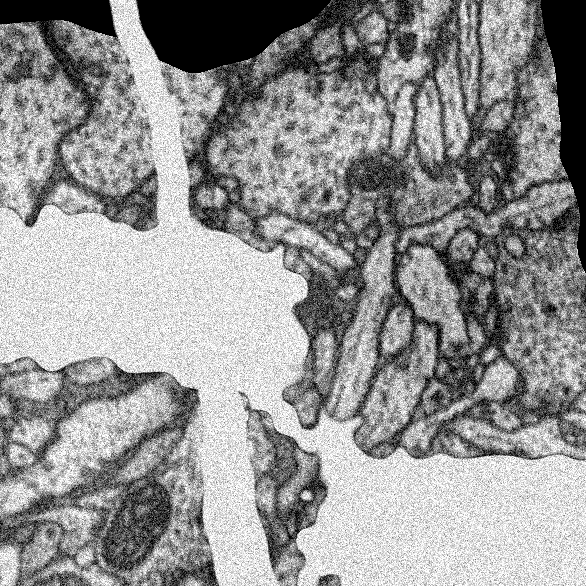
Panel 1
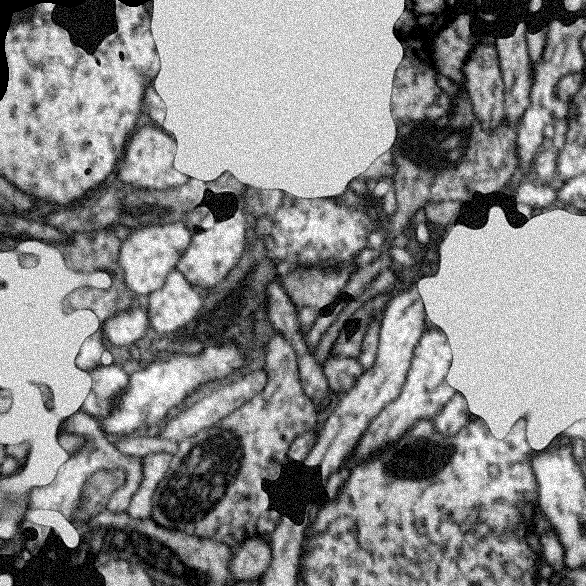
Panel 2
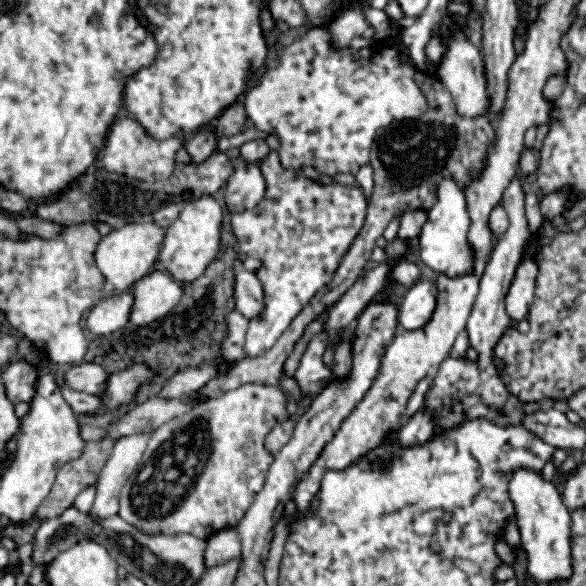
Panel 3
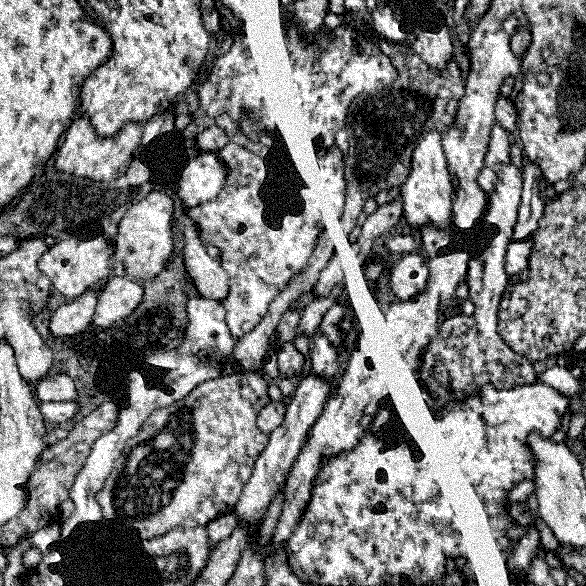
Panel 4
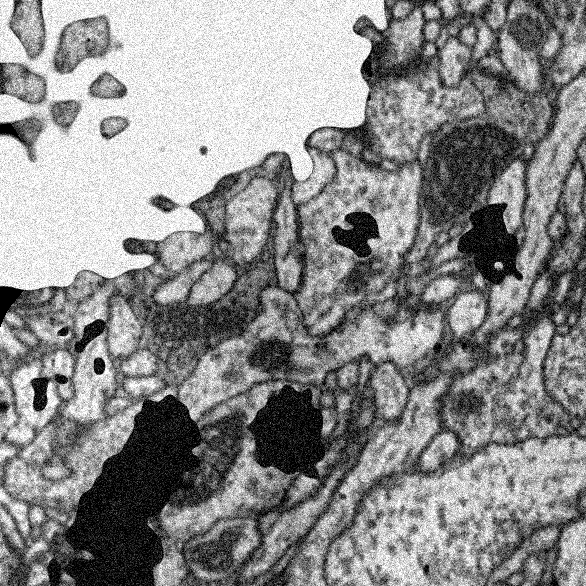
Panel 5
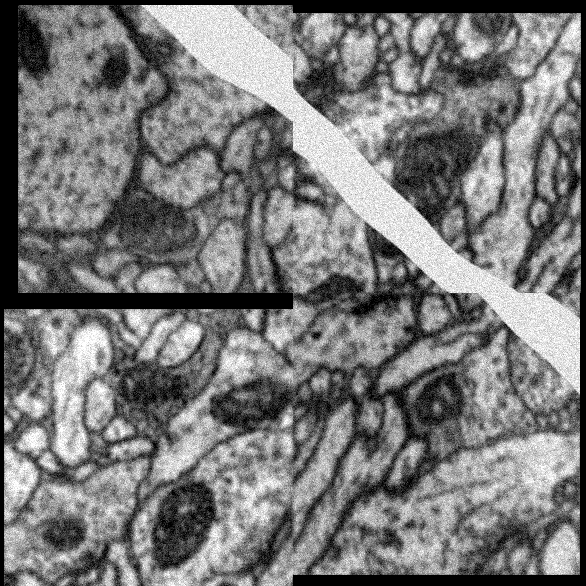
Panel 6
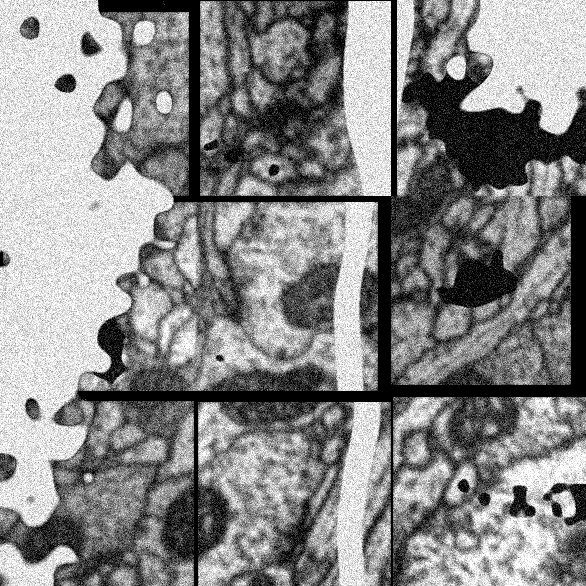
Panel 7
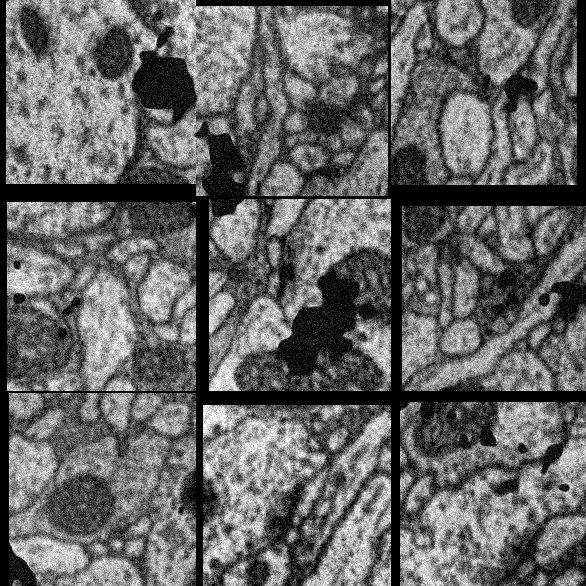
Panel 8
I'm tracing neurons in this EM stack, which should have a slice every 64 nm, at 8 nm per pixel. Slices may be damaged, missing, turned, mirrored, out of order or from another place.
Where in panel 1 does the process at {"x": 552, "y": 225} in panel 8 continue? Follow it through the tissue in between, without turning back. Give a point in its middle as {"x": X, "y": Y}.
{"x": 460, "y": 249}

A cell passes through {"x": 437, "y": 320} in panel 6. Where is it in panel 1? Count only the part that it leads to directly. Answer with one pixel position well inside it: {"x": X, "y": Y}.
{"x": 397, "y": 335}

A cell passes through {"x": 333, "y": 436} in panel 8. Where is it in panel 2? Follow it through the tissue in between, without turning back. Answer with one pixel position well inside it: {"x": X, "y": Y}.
{"x": 299, "y": 449}

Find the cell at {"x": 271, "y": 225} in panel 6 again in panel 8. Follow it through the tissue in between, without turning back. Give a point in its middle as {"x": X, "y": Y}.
{"x": 284, "y": 183}

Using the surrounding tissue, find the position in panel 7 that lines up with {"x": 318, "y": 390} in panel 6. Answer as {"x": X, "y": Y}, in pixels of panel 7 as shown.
{"x": 332, "y": 421}

